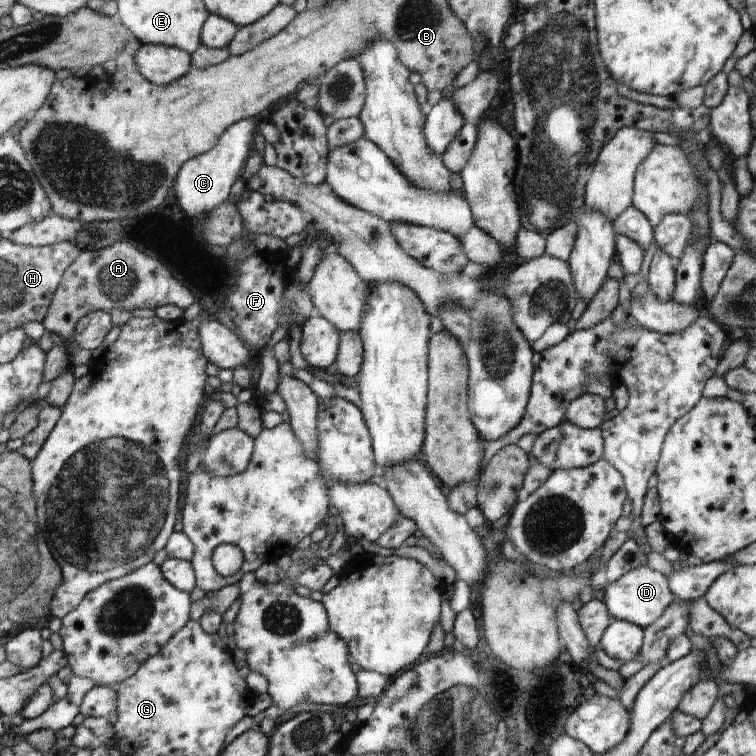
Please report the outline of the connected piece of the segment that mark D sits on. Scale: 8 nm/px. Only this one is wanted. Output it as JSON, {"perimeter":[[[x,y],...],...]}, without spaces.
{"perimeter":[[[642,564],[604,588],[603,603],[613,619],[627,620],[644,629],[660,619],[668,610],[669,604],[673,602],[671,592],[667,577],[648,568],[648,565]]]}

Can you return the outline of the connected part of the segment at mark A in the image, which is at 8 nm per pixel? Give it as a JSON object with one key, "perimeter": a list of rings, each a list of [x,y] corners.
{"perimeter":[[[117,242],[100,250],[86,250],[78,256],[78,264],[70,266],[58,296],[53,296],[49,314],[43,320],[48,332],[56,333],[71,344],[76,334],[77,323],[90,312],[101,310],[109,313],[113,308],[135,310],[164,305],[176,305],[185,311],[197,297],[190,289],[178,281],[156,258],[151,258],[127,242]]]}

